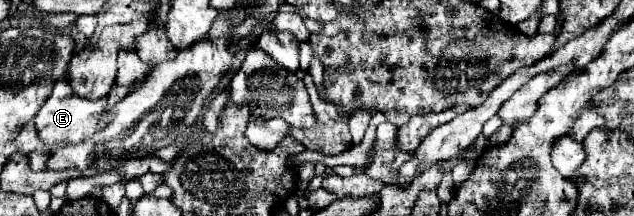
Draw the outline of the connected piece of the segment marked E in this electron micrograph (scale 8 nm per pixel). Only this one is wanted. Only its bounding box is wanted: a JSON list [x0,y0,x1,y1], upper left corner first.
[34,79,110,151]

